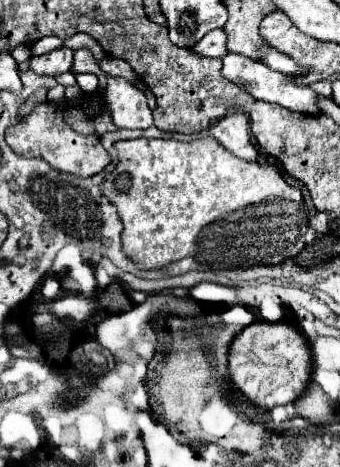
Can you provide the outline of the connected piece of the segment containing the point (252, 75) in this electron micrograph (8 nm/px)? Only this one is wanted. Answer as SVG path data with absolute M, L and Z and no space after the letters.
M227 53L227 55L221 57L221 61L223 61L225 79L237 83L239 87L243 87L251 95L255 95L255 99L279 103L281 107L287 107L289 111L297 111L297 113L303 113L303 115L319 115L321 113L321 109L317 107L317 99L321 97L321 93L313 91L311 87L295 83L295 79L291 79L289 75L277 73L277 71L269 69L265 63L249 59L245 55L237 55L237 53Z

